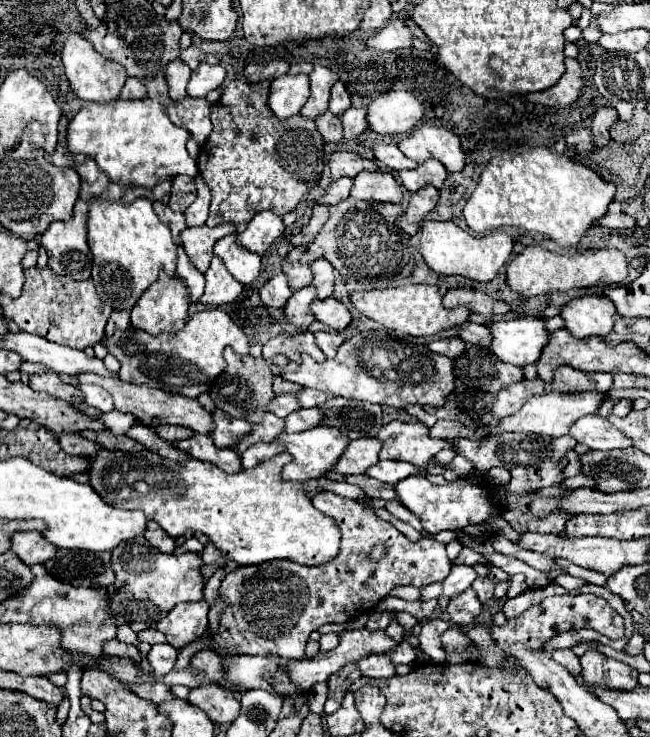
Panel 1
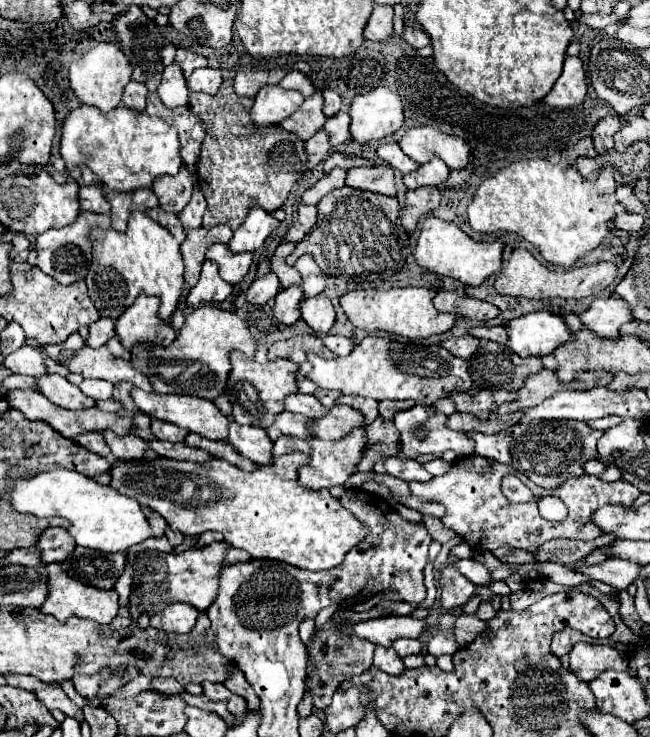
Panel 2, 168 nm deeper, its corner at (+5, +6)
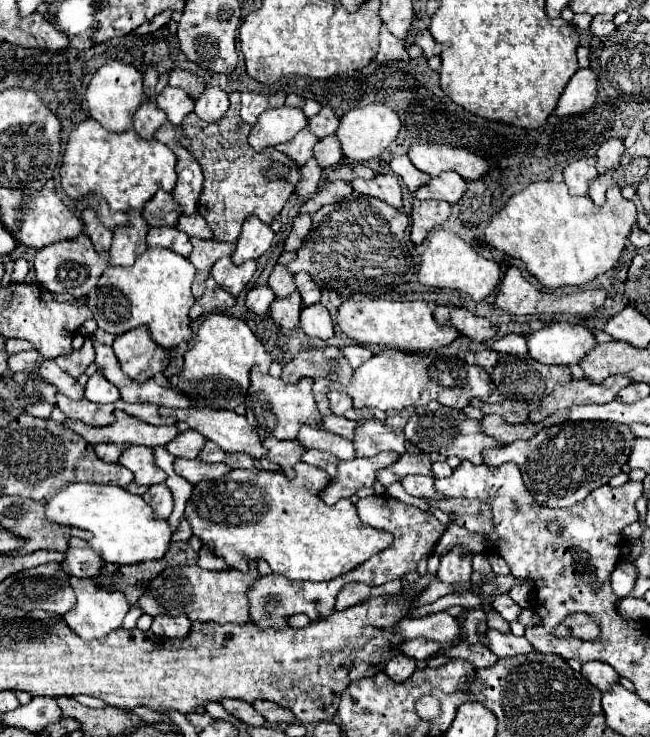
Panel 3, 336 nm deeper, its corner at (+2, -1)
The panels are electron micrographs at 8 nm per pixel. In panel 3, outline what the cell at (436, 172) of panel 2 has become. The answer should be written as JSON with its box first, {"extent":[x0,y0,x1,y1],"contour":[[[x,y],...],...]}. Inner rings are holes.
{"extent":[414,171,466,203],"contour":[[[444,171],[440,177],[432,177],[428,185],[422,185],[414,197],[416,199],[442,199],[448,203],[456,203],[466,189],[466,181],[454,173],[454,171]]]}

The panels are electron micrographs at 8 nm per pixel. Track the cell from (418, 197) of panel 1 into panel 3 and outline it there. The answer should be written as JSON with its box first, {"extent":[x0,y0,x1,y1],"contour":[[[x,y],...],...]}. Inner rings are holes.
{"extent":[410,201,450,245],"contour":[[[412,201],[412,227],[410,239],[418,245],[426,239],[428,231],[442,225],[450,215],[450,205],[446,201]]]}

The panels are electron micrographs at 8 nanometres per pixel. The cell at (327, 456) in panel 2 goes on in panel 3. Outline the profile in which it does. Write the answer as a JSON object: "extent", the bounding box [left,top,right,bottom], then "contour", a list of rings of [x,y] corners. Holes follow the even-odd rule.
{"extent":[320,451,398,505],"contour":[[[384,451],[366,459],[350,459],[338,461],[338,473],[330,479],[330,483],[320,491],[320,499],[328,505],[336,503],[342,497],[352,497],[362,487],[372,487],[376,481],[376,471],[392,465],[398,459],[398,453]]]}

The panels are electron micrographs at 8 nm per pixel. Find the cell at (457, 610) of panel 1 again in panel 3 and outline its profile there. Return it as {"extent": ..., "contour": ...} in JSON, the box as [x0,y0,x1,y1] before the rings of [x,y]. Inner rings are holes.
{"extent":[438,547,472,585],"contour":[[[454,547],[446,555],[442,555],[438,579],[446,585],[458,585],[470,579],[472,573],[472,561],[470,553],[464,547]]]}

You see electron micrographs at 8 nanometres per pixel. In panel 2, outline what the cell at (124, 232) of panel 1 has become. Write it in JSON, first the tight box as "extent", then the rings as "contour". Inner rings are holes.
{"extent":[85,212,185,322],"contour":[[[133,212],[125,234],[99,228],[93,232],[93,264],[85,282],[93,306],[105,318],[117,320],[139,294],[147,294],[161,300],[157,316],[163,322],[169,322],[185,290],[179,244],[169,234],[169,230],[157,226],[157,222],[153,222],[149,216],[143,212]]]}

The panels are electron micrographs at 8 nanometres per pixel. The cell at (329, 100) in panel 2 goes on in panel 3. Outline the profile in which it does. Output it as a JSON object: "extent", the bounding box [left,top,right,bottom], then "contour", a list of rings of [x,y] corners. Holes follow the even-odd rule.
{"extent":[308,107,340,139],"contour":[[[322,107],[322,111],[318,115],[314,115],[314,117],[310,117],[310,121],[308,121],[310,131],[318,139],[334,133],[338,129],[338,125],[340,125],[340,121],[338,121],[338,117],[334,115],[334,111],[330,107]]]}

